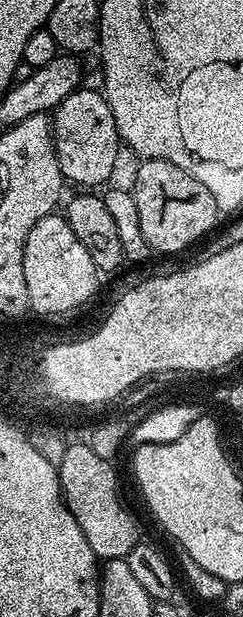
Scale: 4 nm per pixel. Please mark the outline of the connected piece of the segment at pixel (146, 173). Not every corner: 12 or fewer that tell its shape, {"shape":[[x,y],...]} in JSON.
{"shape":[[142,160],[131,192],[150,250],[214,232],[215,199],[170,161]]}

